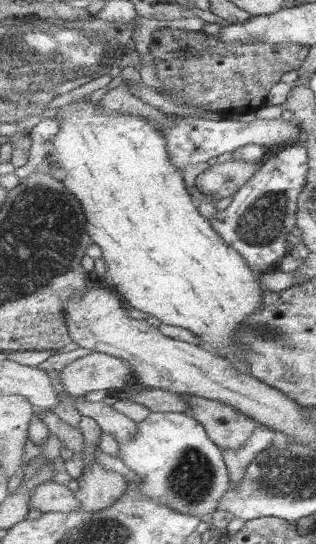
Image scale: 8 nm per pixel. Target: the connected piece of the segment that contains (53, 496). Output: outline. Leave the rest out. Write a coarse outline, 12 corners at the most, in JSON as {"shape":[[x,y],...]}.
{"shape":[[42,482],[30,510],[76,512],[82,501],[64,484]]}

